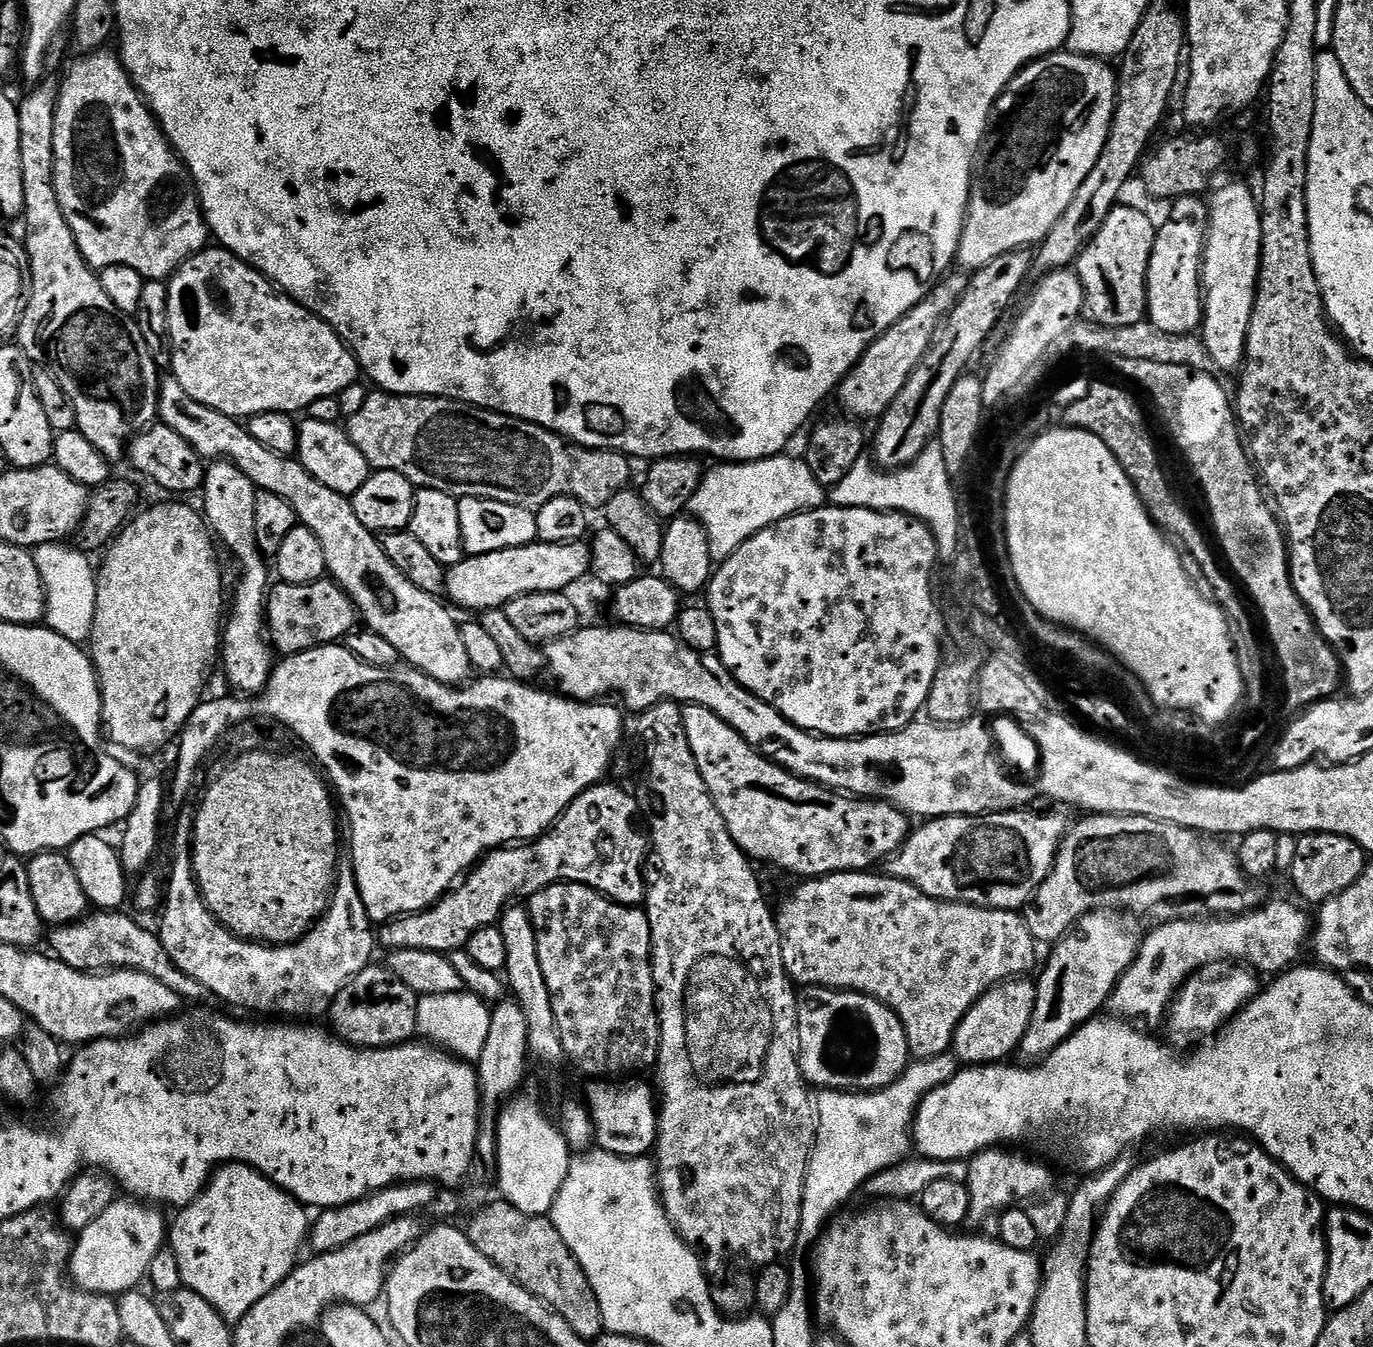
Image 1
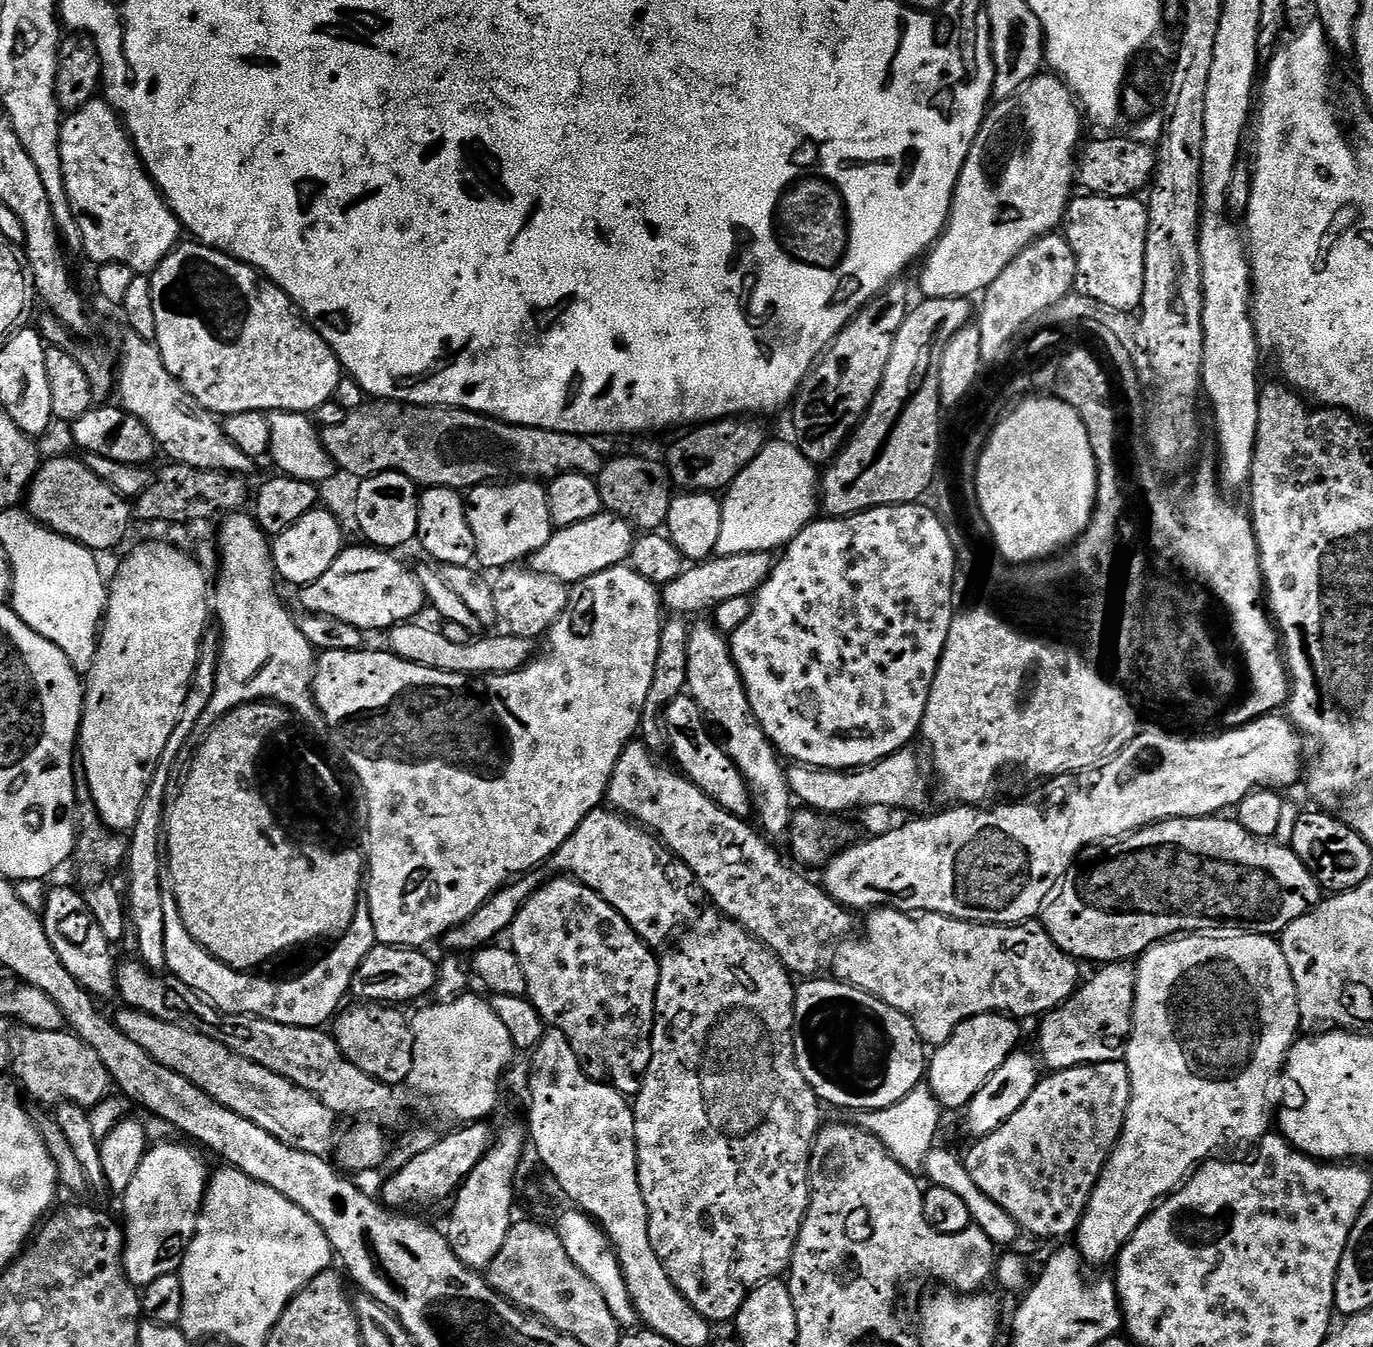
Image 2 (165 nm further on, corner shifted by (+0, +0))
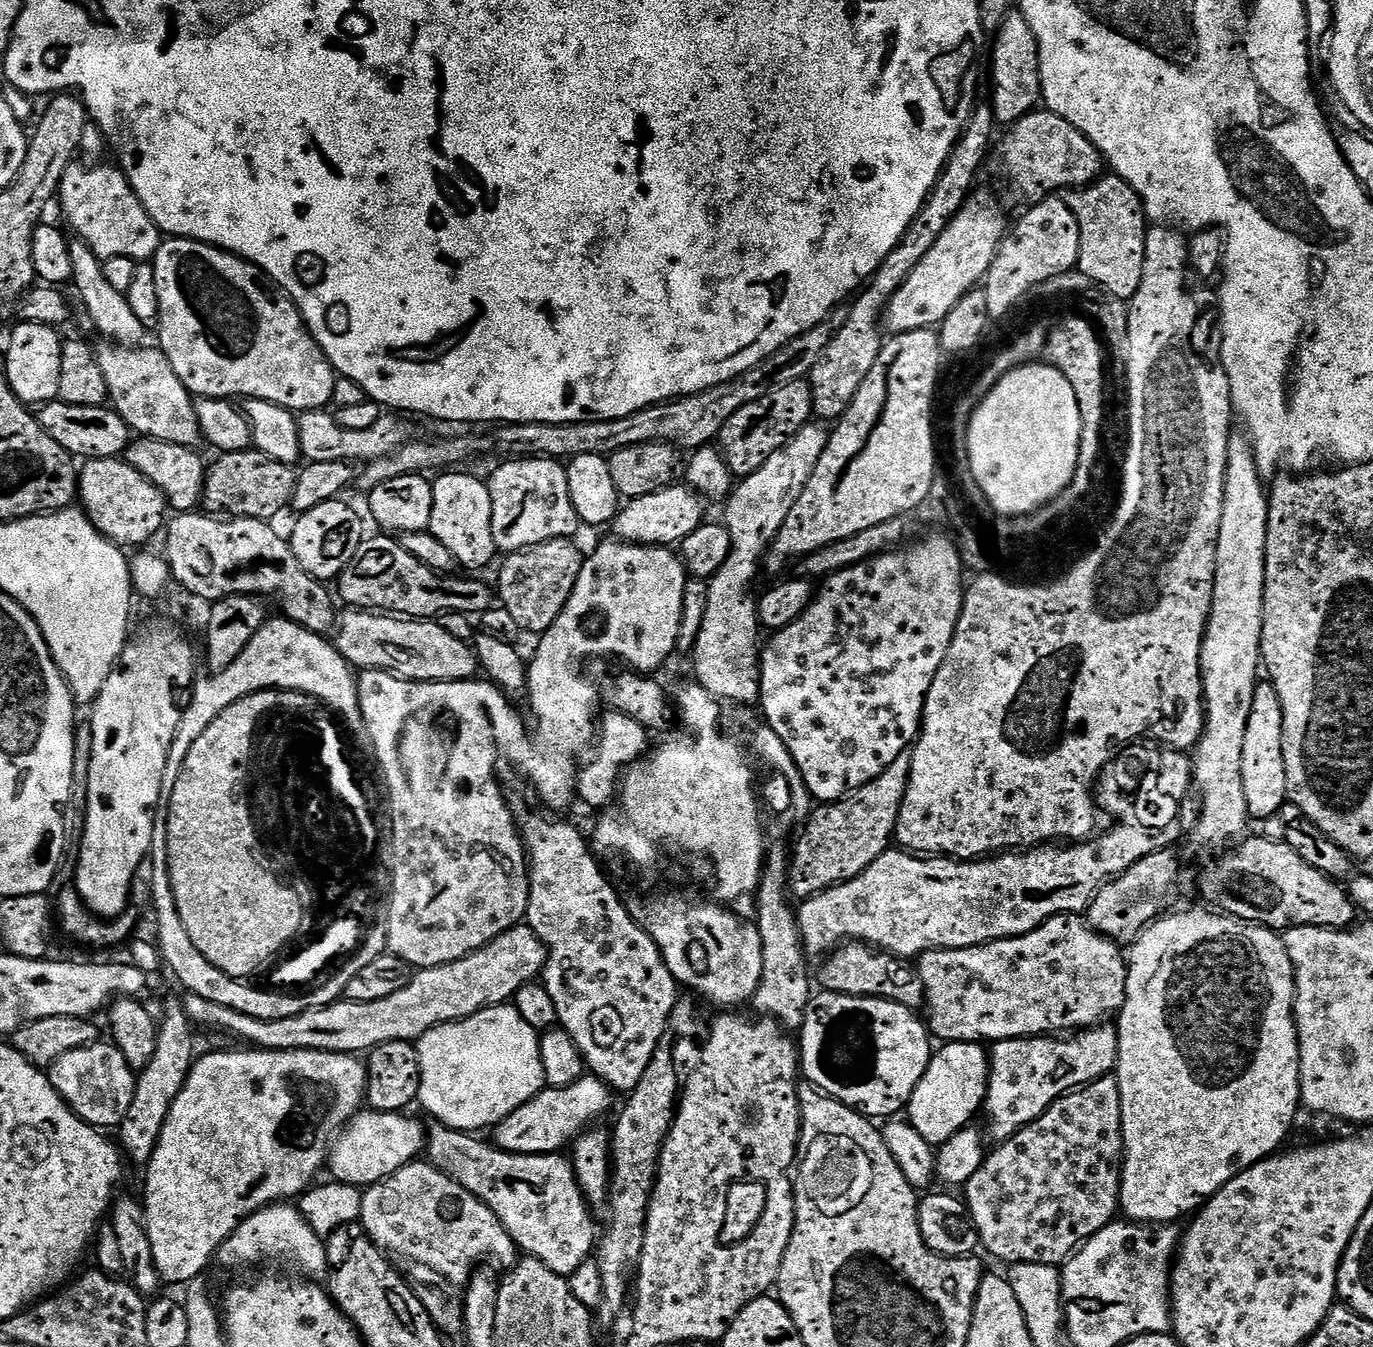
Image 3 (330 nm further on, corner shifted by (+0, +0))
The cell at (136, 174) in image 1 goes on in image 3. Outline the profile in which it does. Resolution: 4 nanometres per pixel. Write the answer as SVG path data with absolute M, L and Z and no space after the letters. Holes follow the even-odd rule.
M74 162L66 170L58 193L58 204L64 207L64 216L68 219L69 226L76 231L75 235L86 241L90 250L94 250L94 254L98 254L103 261L119 256L137 262L151 261L155 257L156 251L160 249L162 233L159 226L152 221L150 214L142 206L138 194L134 194L124 173L120 171L119 167L113 165L111 168L108 164L96 164L100 162L80 163Z

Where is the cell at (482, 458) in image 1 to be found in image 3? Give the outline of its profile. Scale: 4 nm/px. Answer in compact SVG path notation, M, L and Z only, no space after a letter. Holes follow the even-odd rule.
M317 410L299 413L296 425L301 457L308 462L326 462L327 460L367 462L382 458L406 443L404 424L399 418L401 419L396 414L381 414L378 422L374 422L374 426L368 427L367 430L346 430L336 421L331 411Z

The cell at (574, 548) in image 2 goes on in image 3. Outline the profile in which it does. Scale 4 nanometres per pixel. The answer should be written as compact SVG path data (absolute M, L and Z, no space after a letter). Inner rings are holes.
M677 482L670 488L663 488L654 494L639 496L628 500L616 513L616 519L610 525L617 541L626 544L645 546L676 546L686 539L700 524L705 523L705 501L699 492Z

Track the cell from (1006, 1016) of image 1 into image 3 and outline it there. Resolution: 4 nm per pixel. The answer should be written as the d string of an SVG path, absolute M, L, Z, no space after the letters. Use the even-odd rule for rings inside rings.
M948 1042L937 1047L932 1054L932 1060L926 1066L926 1074L914 1086L914 1094L908 1099L906 1119L926 1142L933 1146L945 1144L951 1136L958 1134L958 1130L969 1127L972 1120L984 1106L984 1098L988 1095L988 1070L990 1067L990 1056L983 1043L977 1042Z

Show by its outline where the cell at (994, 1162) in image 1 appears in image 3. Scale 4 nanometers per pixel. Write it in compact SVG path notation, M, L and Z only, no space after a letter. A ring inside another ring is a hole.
M1109 1074L1093 1084L1085 1084L1083 1088L1075 1092L1067 1092L1065 1096L1059 1096L1051 1106L1045 1110L1034 1122L1027 1124L1022 1130L1018 1130L1009 1140L997 1143L996 1149L985 1155L982 1166L978 1166L978 1174L970 1178L966 1185L966 1192L972 1195L970 1199L970 1211L977 1228L980 1229L980 1243L983 1251L988 1251L996 1260L1005 1260L1005 1265L1014 1264L1050 1264L1063 1265L1064 1261L1076 1251L1080 1245L1087 1242L1098 1230L1102 1230L1107 1224L1117 1219L1120 1207L1120 1170L1124 1163L1124 1127L1122 1126L1122 1102L1120 1101L1120 1087L1115 1075Z

